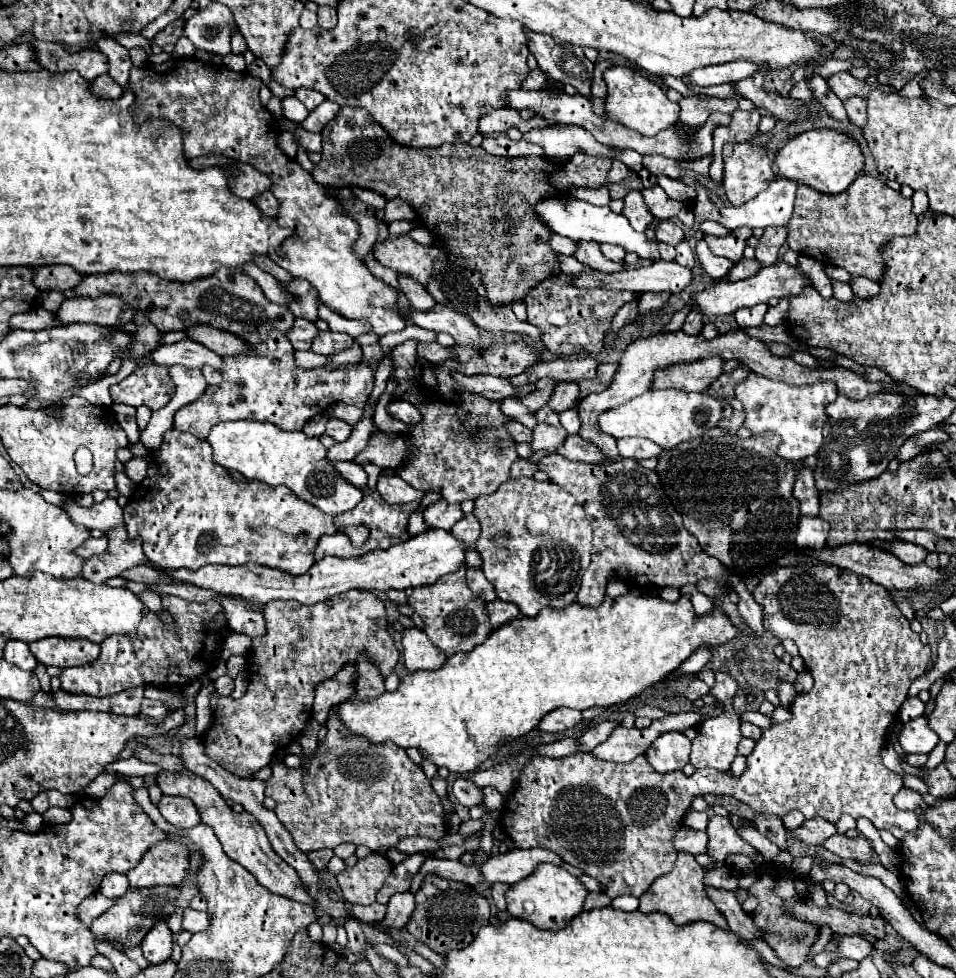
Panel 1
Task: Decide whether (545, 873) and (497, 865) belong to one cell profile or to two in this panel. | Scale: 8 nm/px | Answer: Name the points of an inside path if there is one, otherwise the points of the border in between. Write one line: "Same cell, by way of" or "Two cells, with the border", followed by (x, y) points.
Two cells, with the border (510, 886), (528, 877), (535, 870), (535, 867), (541, 863), (552, 863), (553, 865), (561, 866)

